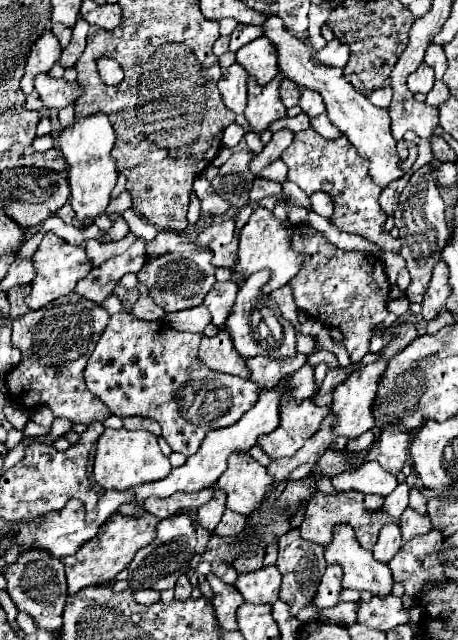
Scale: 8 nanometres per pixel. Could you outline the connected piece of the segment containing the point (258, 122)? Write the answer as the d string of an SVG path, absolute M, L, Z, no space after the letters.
M277 74L269 84L261 86L255 82L253 76L249 76L249 80L247 80L249 100L247 100L247 108L245 108L245 118L249 122L251 132L261 134L269 128L269 124L273 120L279 120L287 114L287 108L279 96L281 80L283 80L283 76Z

